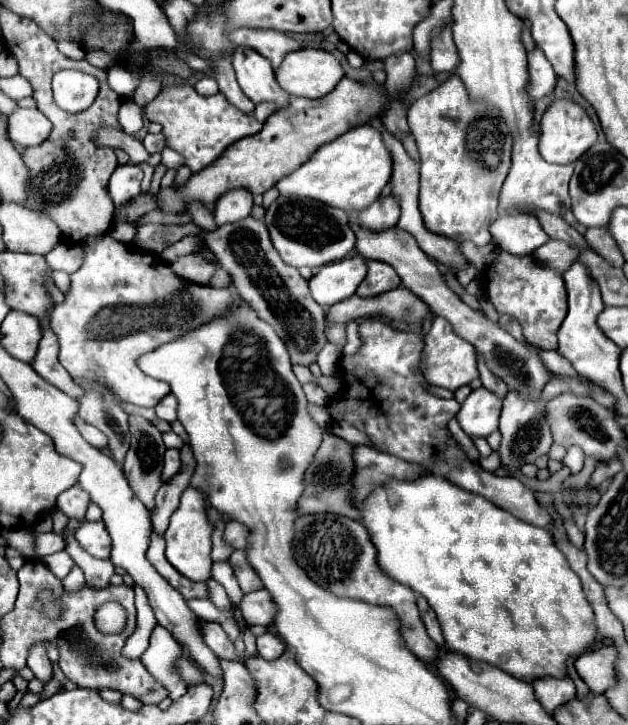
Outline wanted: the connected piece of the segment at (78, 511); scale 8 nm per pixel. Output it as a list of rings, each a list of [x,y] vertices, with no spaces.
[[[73,485],[71,489],[63,491],[57,497],[57,509],[61,509],[69,519],[81,521],[85,517],[87,505],[89,505],[89,497],[79,485]]]

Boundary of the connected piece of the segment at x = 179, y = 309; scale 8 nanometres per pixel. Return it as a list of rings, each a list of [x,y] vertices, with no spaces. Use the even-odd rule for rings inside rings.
[[[111,235],[91,237],[81,243],[85,251],[83,265],[71,275],[71,287],[65,293],[63,303],[59,303],[51,313],[51,329],[59,337],[61,365],[77,377],[89,377],[103,381],[107,387],[113,389],[123,401],[139,405],[139,407],[155,407],[159,399],[169,393],[169,385],[159,383],[157,379],[145,375],[137,359],[169,341],[189,335],[191,331],[211,323],[217,317],[223,317],[229,309],[233,309],[237,293],[235,289],[217,289],[211,285],[199,285],[193,281],[185,281],[177,277],[159,255],[143,253],[141,249],[129,247],[121,241],[115,241]]]

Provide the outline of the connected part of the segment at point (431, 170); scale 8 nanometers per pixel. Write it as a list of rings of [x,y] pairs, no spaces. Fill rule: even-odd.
[[[449,75],[449,79],[443,85],[413,101],[413,105],[407,111],[407,123],[421,155],[419,209],[423,213],[427,229],[455,241],[469,239],[479,247],[487,245],[491,239],[489,225],[499,217],[499,191],[511,167],[513,139],[509,125],[501,119],[501,113],[489,103],[471,101],[467,89],[463,89],[463,81],[459,75]]]

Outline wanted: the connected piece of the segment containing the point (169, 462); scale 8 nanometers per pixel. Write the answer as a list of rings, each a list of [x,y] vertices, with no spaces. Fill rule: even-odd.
[[[167,449],[165,451],[165,463],[163,463],[163,473],[161,473],[161,481],[171,481],[171,477],[175,477],[175,473],[179,471],[181,461],[179,461],[179,449]]]

